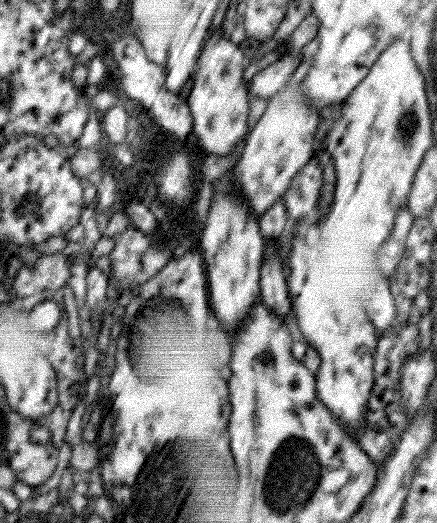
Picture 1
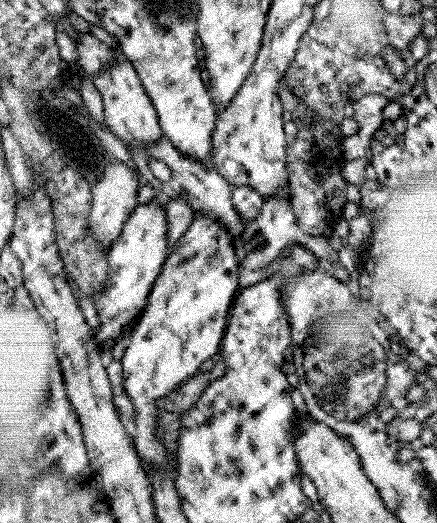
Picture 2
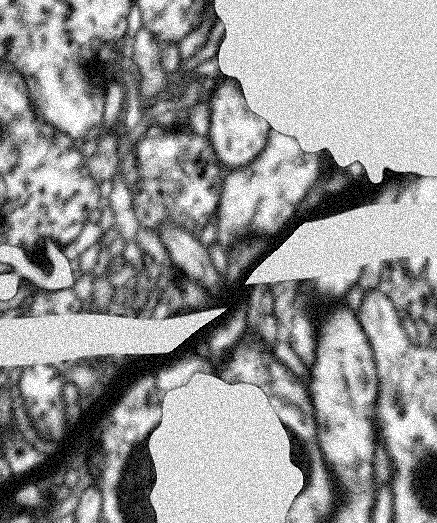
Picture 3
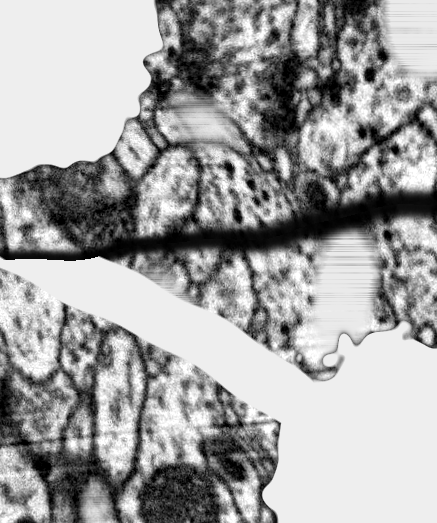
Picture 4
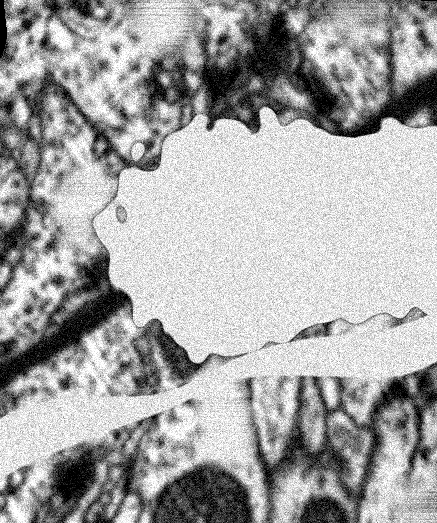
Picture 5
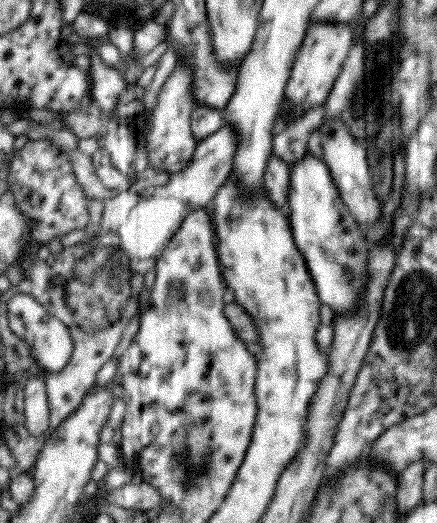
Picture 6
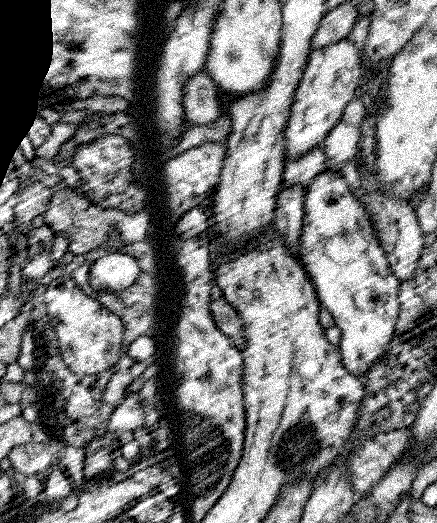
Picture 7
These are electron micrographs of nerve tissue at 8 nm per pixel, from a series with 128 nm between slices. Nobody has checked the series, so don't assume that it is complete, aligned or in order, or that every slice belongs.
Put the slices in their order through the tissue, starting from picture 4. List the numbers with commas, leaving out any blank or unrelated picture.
4, 5, 3, 1, 7, 6, 2

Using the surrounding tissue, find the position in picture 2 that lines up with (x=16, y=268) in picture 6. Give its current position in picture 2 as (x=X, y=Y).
(x=426, y=344)

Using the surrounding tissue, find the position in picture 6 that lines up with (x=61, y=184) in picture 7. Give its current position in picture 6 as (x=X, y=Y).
(x=10, y=192)

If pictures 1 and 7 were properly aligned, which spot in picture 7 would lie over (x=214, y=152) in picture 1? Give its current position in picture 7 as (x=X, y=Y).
(x=241, y=117)

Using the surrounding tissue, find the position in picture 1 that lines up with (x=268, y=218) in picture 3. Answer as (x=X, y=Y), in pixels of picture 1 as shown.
(x=255, y=222)

